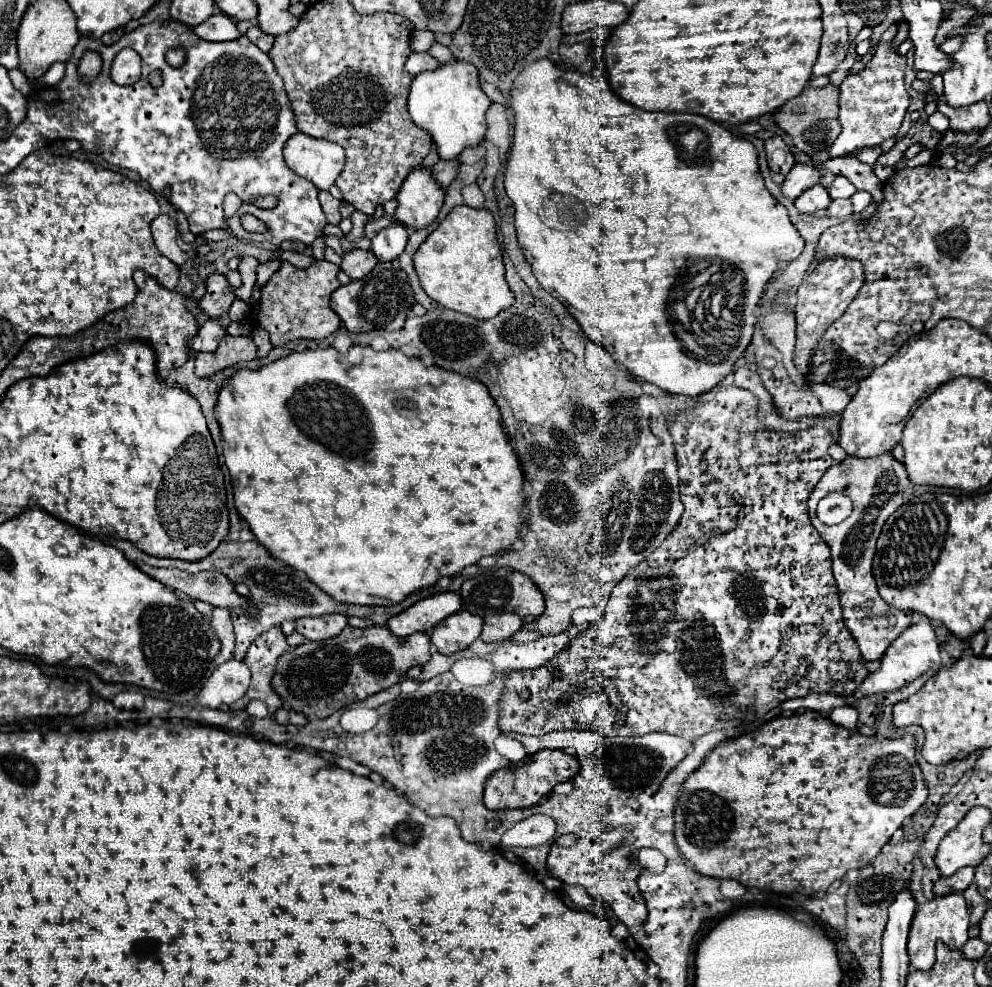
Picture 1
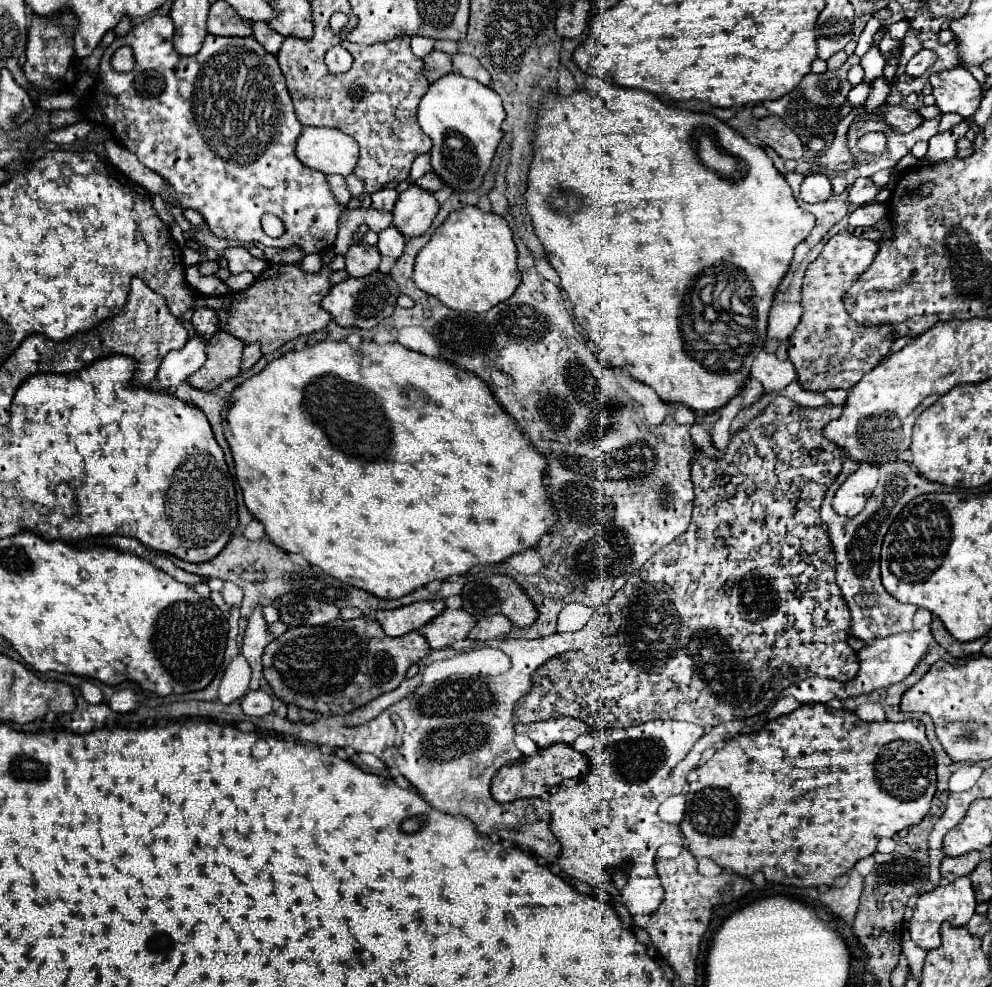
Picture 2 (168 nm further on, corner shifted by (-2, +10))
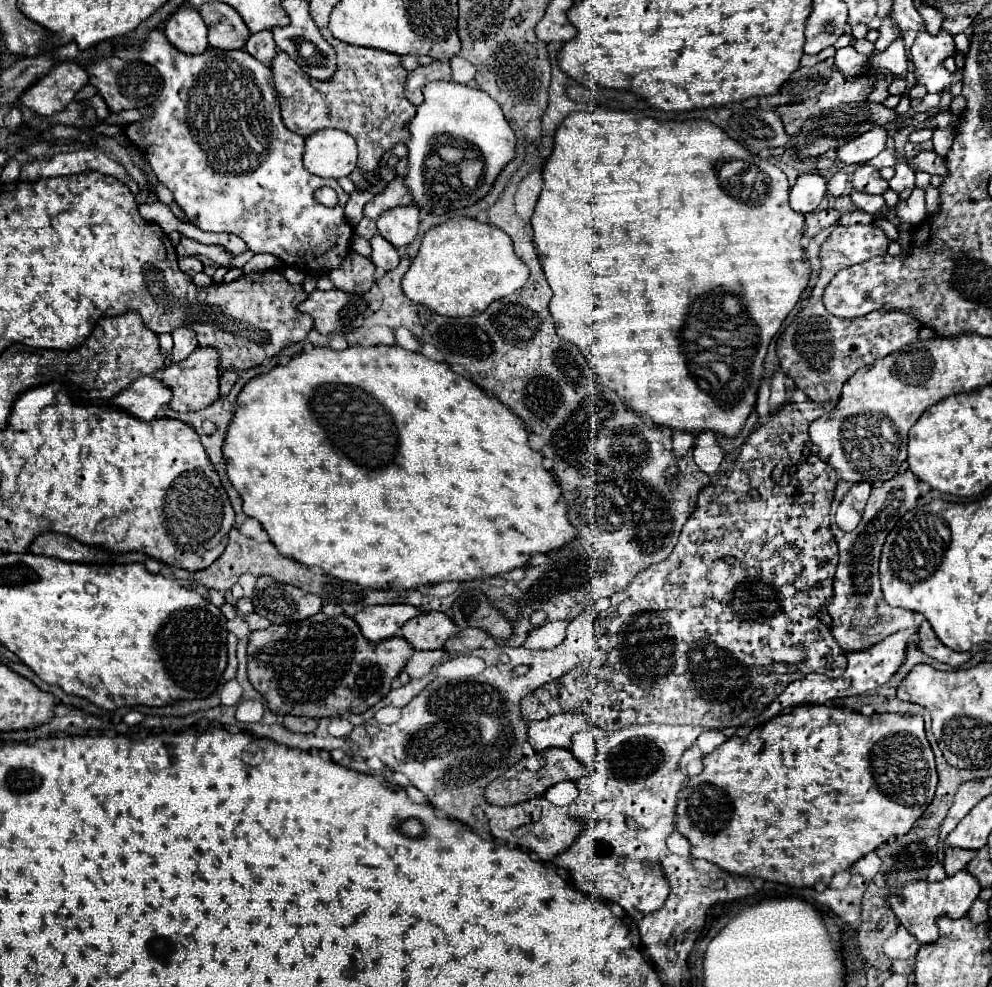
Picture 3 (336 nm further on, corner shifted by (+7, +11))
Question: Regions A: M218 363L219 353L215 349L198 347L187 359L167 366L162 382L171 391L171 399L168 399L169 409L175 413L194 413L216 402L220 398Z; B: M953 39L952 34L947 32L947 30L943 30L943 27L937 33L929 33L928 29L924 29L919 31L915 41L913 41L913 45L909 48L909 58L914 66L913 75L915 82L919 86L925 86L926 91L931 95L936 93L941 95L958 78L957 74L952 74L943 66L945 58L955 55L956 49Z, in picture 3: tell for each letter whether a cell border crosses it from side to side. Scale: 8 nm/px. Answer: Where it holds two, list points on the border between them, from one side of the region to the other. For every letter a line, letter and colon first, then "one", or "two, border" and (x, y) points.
A: one
B: one

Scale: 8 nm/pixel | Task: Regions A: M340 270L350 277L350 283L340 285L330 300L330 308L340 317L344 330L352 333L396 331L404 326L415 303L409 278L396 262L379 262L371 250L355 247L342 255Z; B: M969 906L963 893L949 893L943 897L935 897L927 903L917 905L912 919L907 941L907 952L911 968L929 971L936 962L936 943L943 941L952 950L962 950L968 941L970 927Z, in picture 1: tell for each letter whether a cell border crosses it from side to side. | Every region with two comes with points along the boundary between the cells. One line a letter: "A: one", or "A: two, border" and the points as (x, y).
A: two, border (378, 261), (361, 279), (351, 280)
B: one

